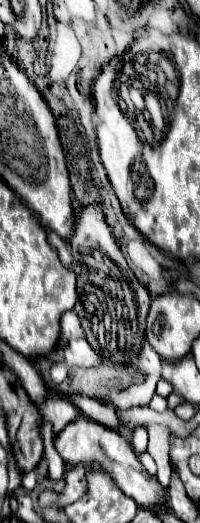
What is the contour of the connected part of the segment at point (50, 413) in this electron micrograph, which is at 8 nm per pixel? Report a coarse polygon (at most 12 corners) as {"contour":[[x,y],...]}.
{"contour":[[57,395],[43,401],[55,433],[79,417],[79,409]]}

